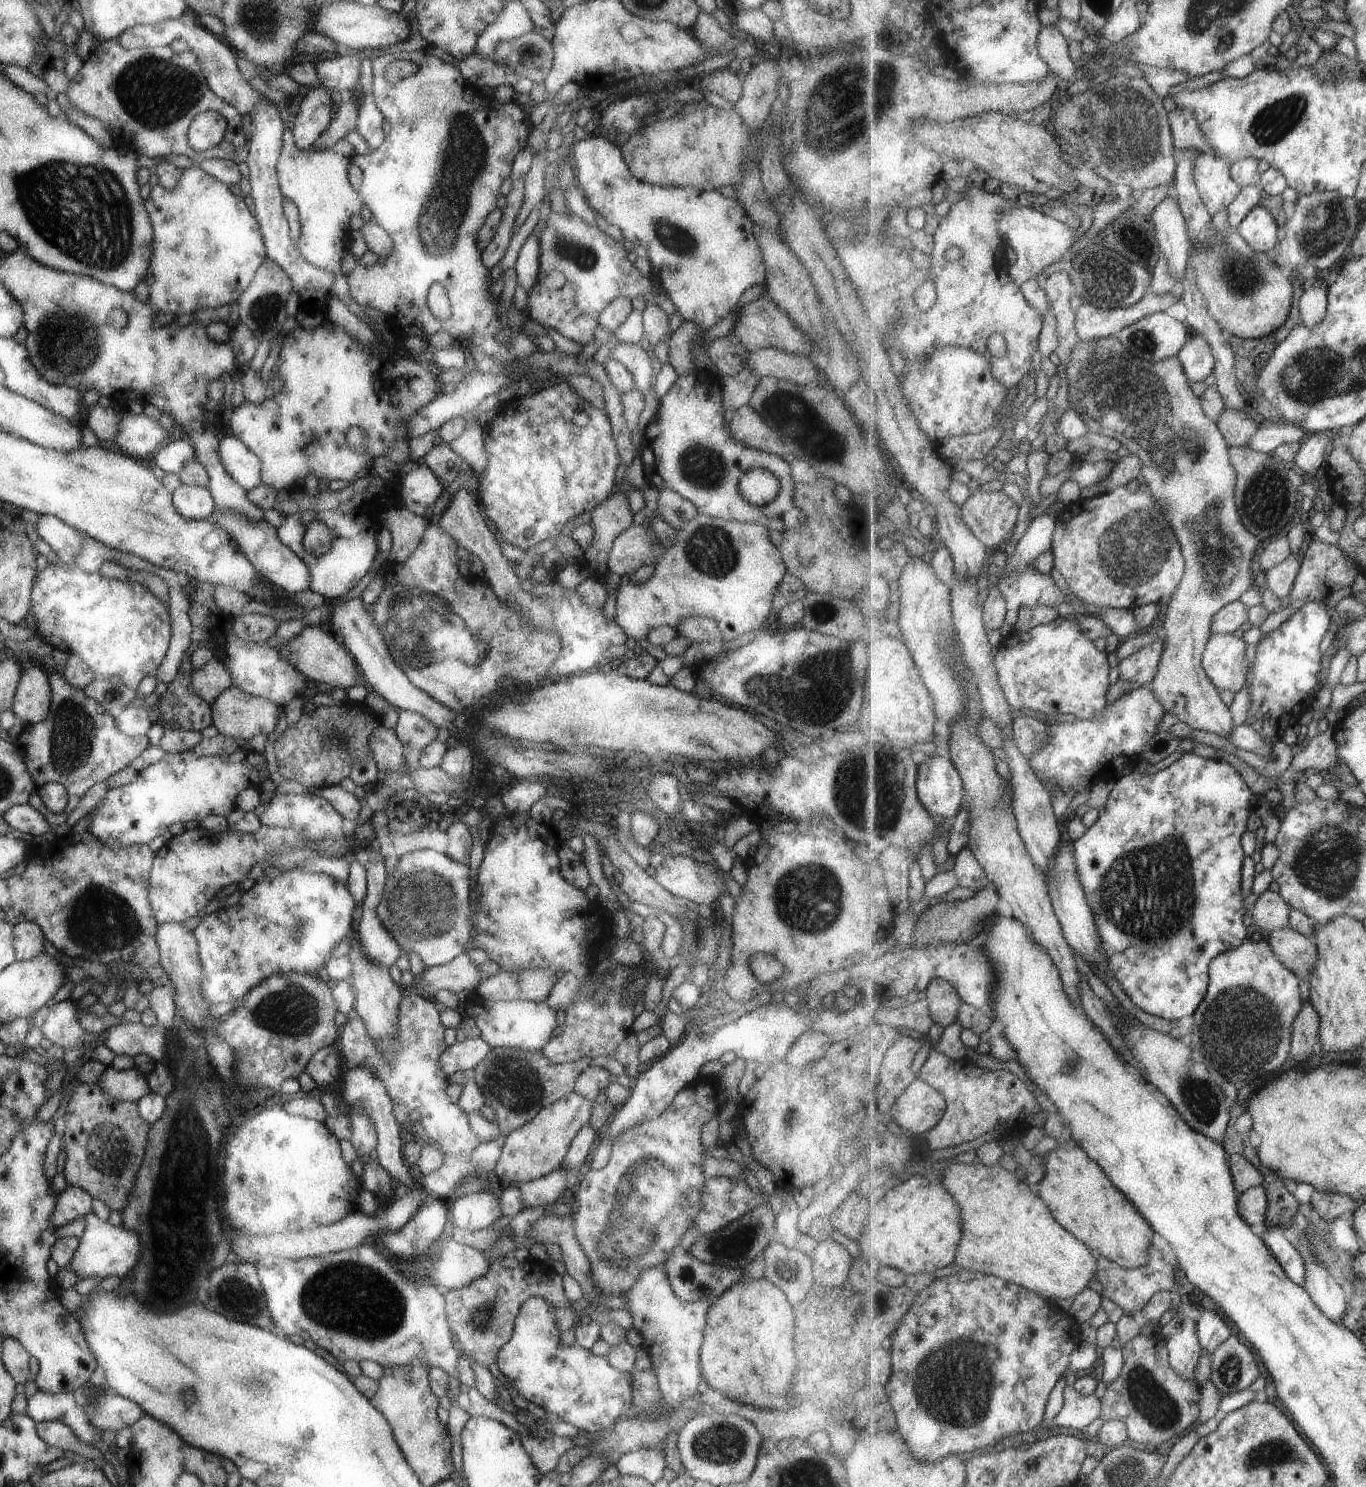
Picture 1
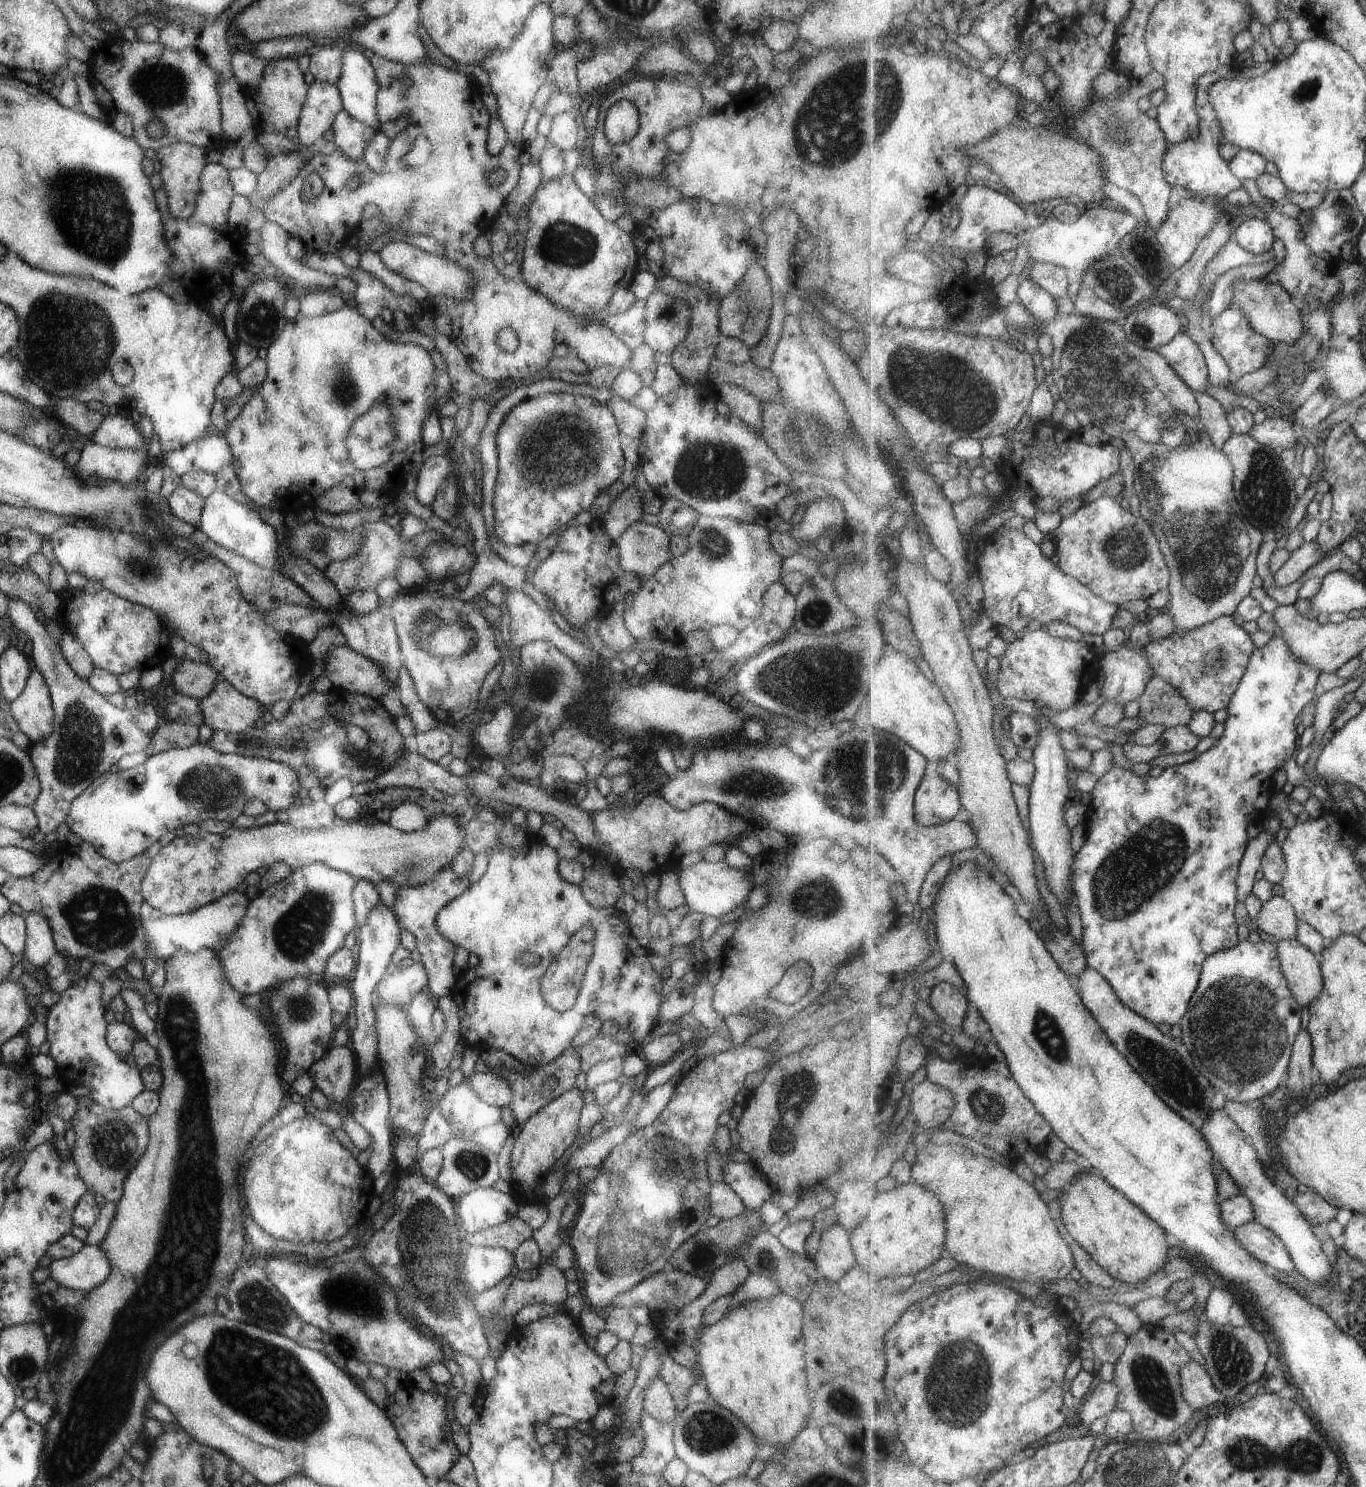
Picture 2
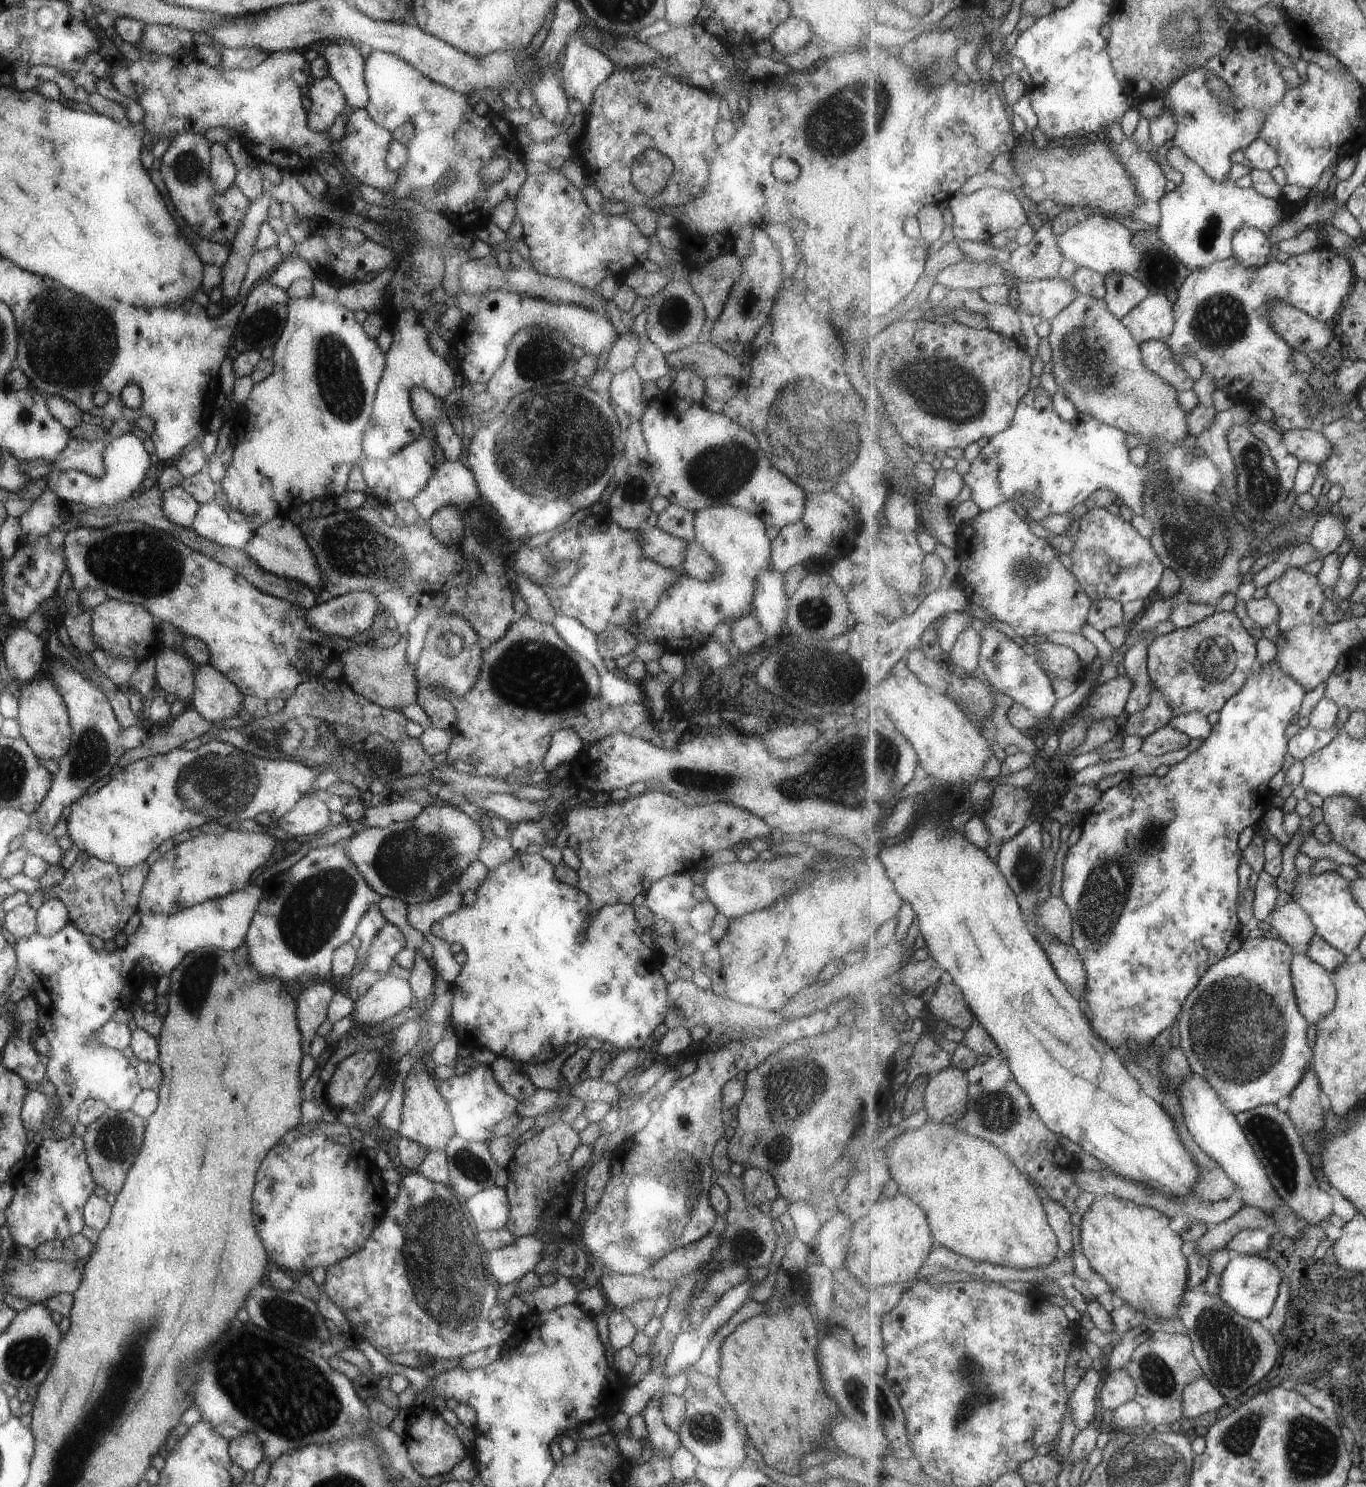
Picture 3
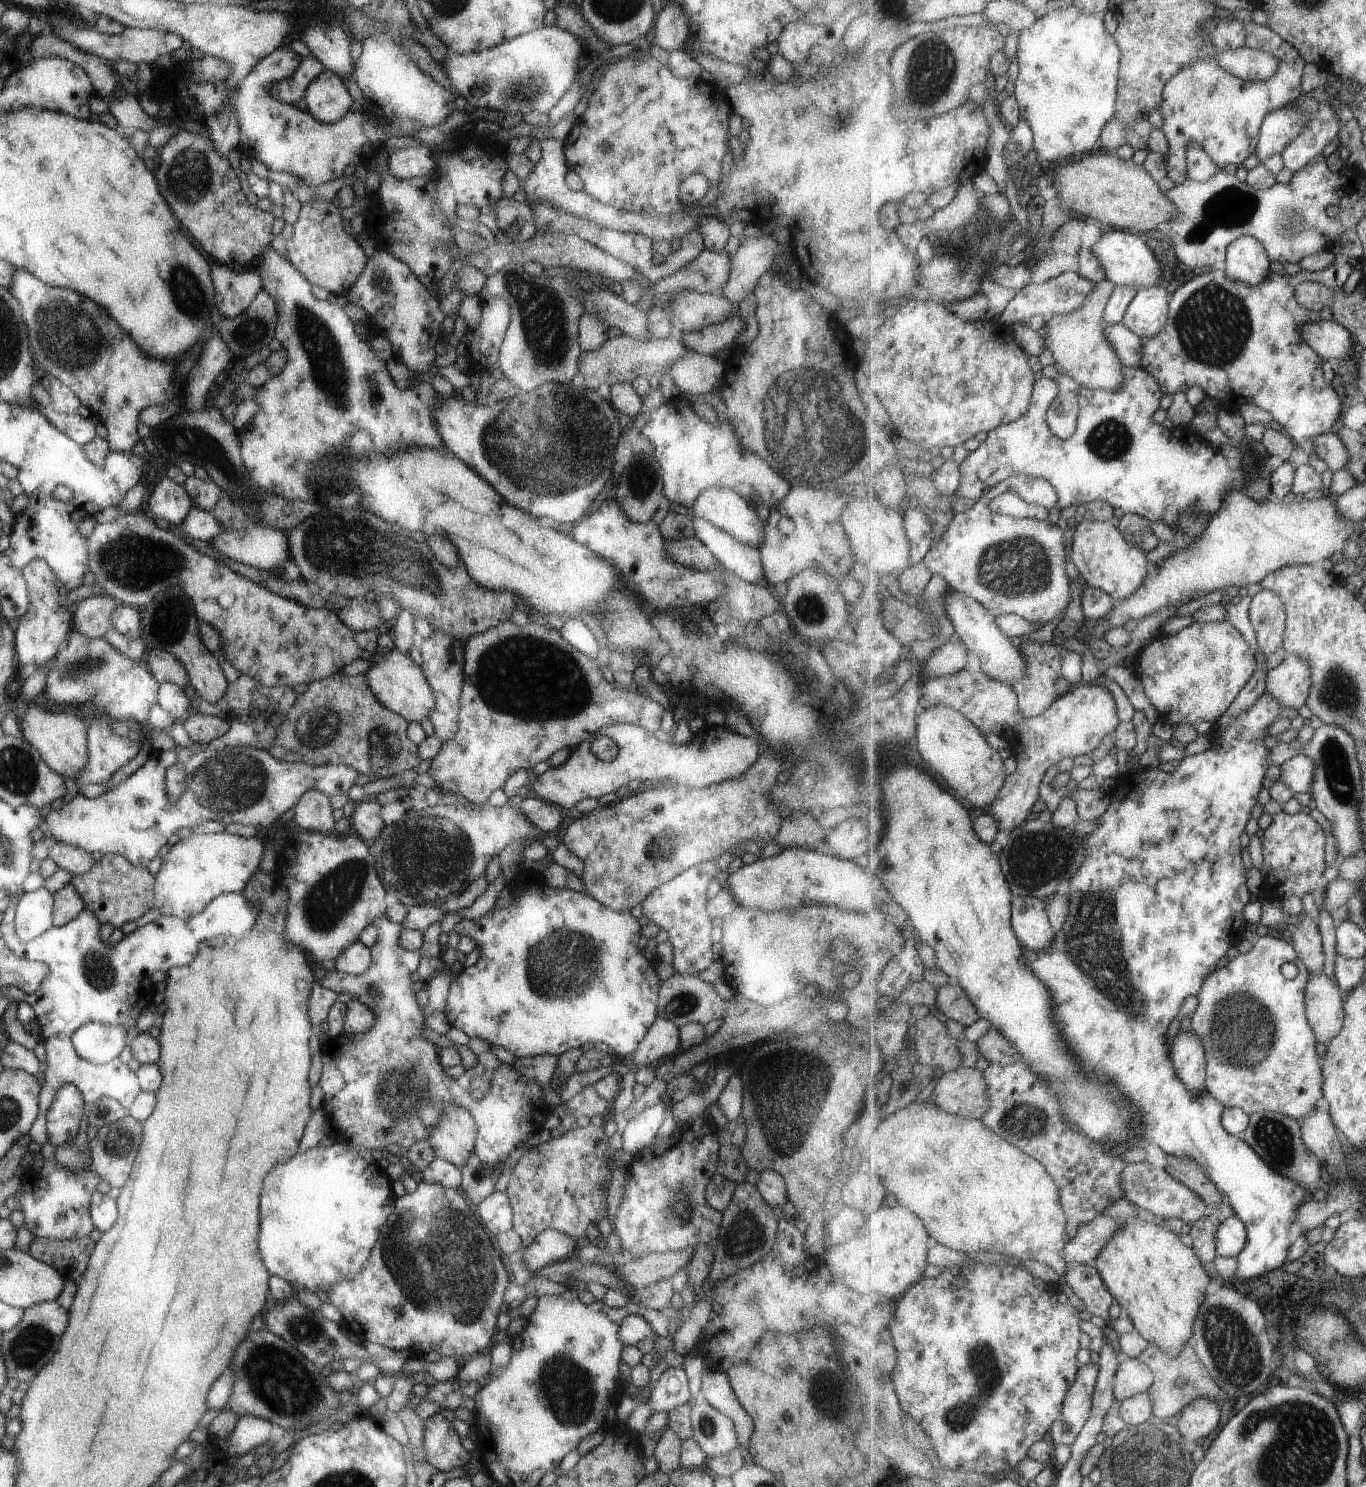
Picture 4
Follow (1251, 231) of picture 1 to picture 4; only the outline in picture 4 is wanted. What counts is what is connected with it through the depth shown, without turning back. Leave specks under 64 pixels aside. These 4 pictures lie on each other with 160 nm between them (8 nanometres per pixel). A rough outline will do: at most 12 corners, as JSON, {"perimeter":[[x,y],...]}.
{"perimeter":[[1253,237],[1230,244],[1225,270],[1252,287],[1270,275],[1271,259]]}

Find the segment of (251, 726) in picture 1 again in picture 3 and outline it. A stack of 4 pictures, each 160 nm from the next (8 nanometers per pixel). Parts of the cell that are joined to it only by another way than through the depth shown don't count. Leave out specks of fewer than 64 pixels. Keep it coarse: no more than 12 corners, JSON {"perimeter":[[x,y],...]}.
{"perimeter":[[205,663],[188,708],[211,724],[239,715],[243,696]]}

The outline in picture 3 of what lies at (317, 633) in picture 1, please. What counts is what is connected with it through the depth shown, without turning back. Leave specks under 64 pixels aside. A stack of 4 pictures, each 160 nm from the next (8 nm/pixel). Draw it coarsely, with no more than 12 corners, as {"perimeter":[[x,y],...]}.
{"perimeter":[[405,640],[354,644],[337,662],[348,688],[398,711],[416,702]]}

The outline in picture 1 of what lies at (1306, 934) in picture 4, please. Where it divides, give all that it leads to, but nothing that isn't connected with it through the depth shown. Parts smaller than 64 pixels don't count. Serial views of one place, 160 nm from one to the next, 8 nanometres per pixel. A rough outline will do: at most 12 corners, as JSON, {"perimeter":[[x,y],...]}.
{"perimeter":[[1267,891],[1252,908],[1254,922],[1271,933],[1290,926],[1292,907]]}

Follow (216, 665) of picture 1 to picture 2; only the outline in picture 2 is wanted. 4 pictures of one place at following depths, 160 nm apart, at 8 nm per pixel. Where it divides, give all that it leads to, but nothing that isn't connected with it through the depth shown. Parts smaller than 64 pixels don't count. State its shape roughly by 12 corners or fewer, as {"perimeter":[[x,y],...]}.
{"perimeter":[[182,660],[170,684],[182,695],[200,699],[219,676],[212,666]]}

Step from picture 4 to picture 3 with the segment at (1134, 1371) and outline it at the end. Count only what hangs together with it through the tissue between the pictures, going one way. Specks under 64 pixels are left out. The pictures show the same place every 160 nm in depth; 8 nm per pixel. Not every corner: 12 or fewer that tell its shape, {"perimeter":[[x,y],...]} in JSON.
{"perimeter":[[1127,1368],[1111,1371],[1099,1400],[1116,1411],[1137,1396]]}

